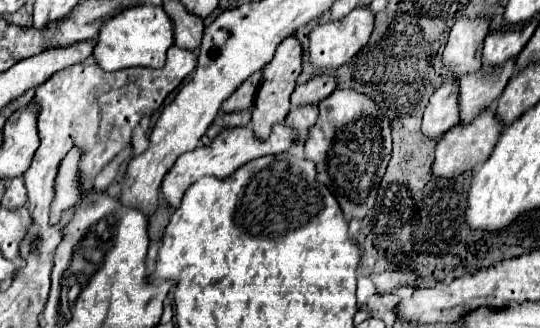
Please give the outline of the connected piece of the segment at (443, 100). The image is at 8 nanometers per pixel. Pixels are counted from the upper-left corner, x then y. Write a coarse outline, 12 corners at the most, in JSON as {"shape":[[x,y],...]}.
{"shape":[[448,76],[424,108],[422,132],[440,138],[460,122],[458,78]]}

